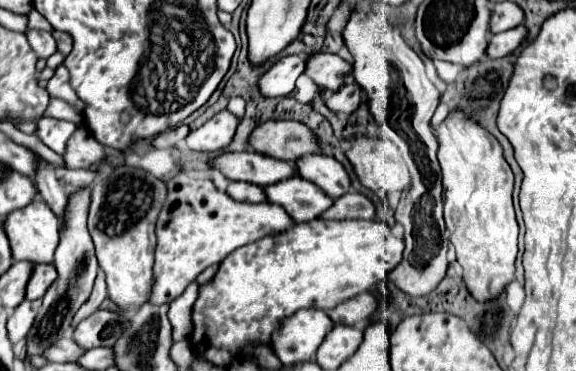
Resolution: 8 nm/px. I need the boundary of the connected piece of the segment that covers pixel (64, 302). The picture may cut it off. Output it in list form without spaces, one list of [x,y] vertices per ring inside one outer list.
[[[82,187],[74,191],[68,197],[68,205],[64,211],[62,227],[60,227],[60,245],[54,253],[54,267],[58,271],[58,277],[48,287],[46,295],[42,297],[42,307],[36,315],[36,321],[28,333],[28,353],[42,353],[56,341],[60,335],[66,335],[70,331],[70,321],[76,313],[76,309],[88,299],[88,293],[92,291],[92,281],[96,279],[98,261],[94,255],[94,243],[86,227],[88,219],[88,207],[90,207],[90,187]]]

